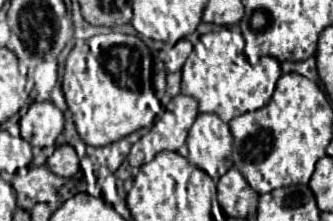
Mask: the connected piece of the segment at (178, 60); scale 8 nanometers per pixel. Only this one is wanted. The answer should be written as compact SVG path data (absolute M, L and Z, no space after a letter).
M181 39L179 43L175 43L175 47L171 47L167 51L167 55L165 55L165 67L167 67L167 71L171 71L171 73L179 71L191 51L193 51L193 45L187 39Z

